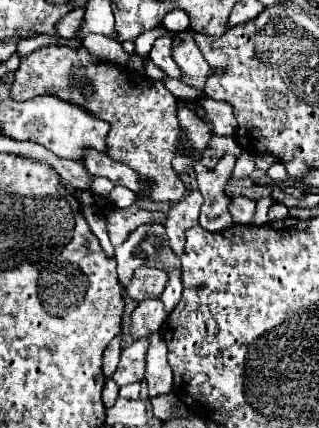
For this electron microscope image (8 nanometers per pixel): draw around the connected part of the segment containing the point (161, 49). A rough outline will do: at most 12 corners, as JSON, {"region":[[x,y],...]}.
{"region":[[163,28],[153,42],[151,58],[168,77],[180,78],[171,57],[175,34]]}

